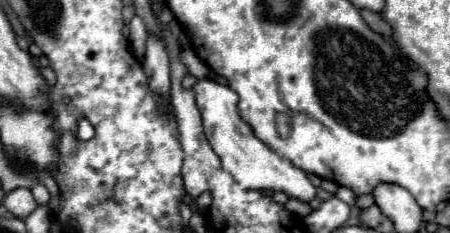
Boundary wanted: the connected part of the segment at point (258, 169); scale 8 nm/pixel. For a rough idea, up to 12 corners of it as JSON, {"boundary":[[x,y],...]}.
{"boundary":[[193,86],[205,136],[241,188],[309,202],[301,168],[267,148],[229,86]]}

